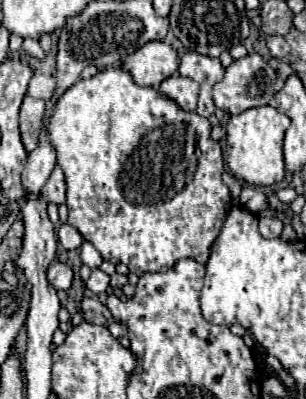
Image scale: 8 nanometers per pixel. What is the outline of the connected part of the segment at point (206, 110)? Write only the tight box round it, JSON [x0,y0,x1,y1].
[178,52,224,118]

